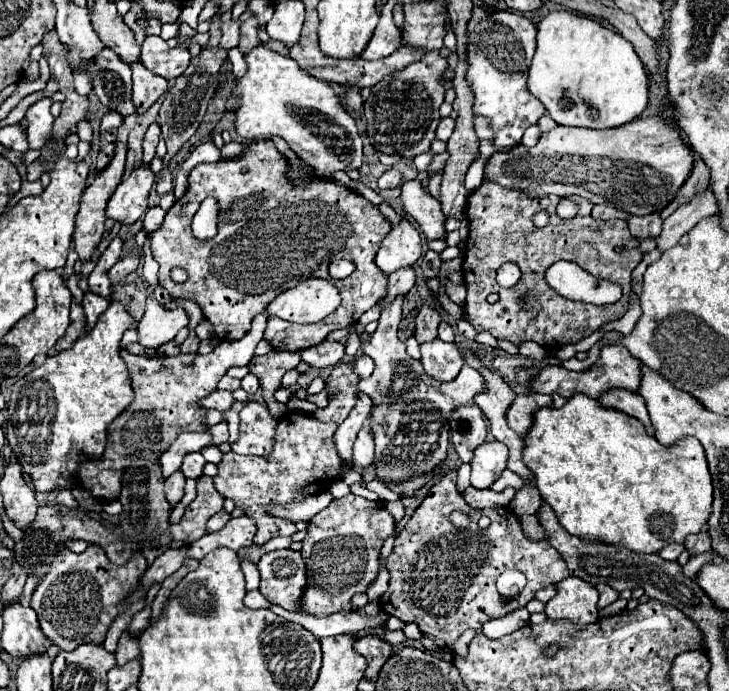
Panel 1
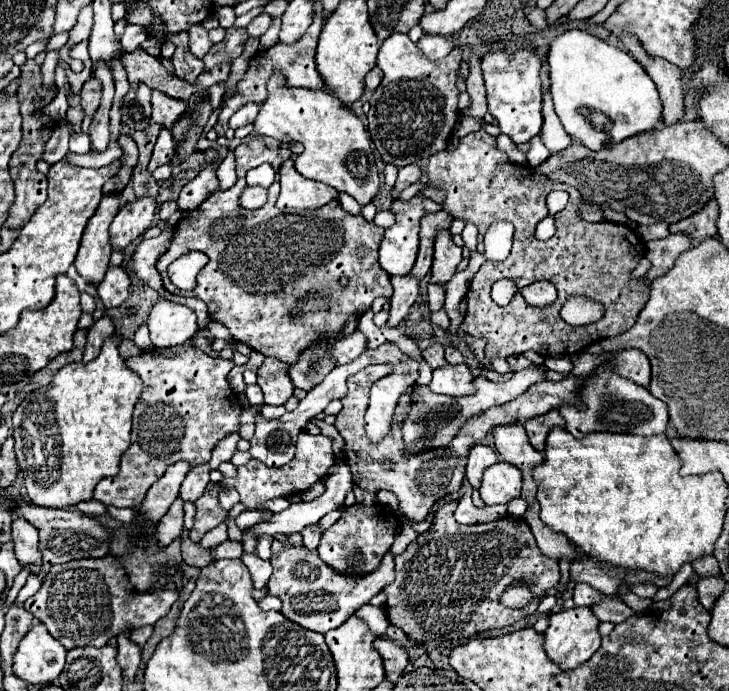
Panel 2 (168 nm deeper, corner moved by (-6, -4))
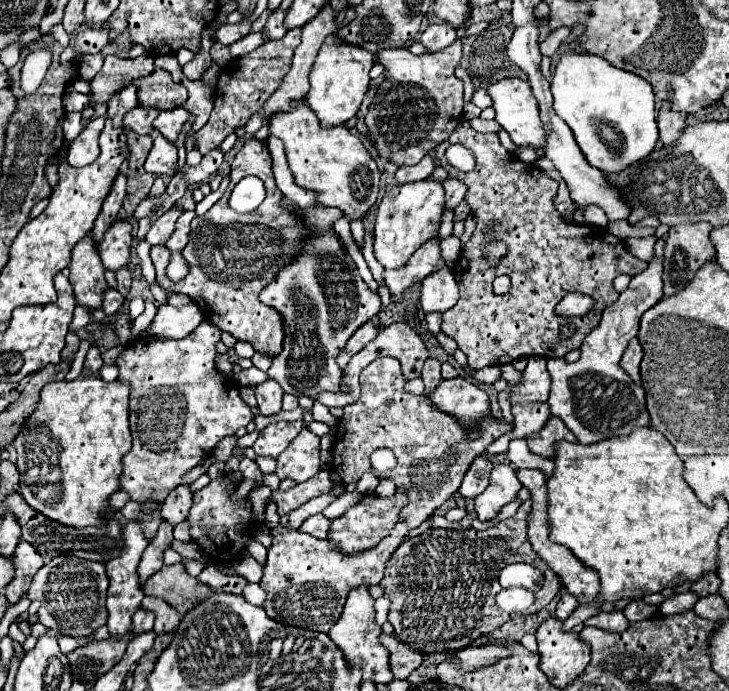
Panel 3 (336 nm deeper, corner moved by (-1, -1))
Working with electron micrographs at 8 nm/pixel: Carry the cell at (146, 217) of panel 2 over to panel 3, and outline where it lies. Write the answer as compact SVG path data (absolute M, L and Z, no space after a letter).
M117 219L111 223L101 243L97 245L99 257L105 269L117 271L129 263L129 247L131 247L131 223L127 219Z

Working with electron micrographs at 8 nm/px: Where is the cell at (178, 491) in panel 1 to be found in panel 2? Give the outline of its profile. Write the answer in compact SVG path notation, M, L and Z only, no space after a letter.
M180 498L174 500L174 504L170 506L170 510L166 512L166 516L160 520L158 524L158 548L166 548L172 540L180 538L182 534L182 522L184 522L184 510L182 510Z

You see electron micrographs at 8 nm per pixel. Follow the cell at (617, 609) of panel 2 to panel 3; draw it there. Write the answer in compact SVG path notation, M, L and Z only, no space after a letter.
M599 611L595 617L589 617L585 625L593 625L599 629L607 629L607 631L623 631L627 629L629 621L623 615L623 611Z

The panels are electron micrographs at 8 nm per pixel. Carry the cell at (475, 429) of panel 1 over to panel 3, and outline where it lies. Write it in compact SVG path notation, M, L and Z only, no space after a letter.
M485 455L475 457L475 461L467 469L467 473L463 477L463 483L459 487L461 497L473 499L479 493L483 493L485 487L489 485L489 473L491 473L491 469L493 469L493 463L489 461L489 457L485 457Z

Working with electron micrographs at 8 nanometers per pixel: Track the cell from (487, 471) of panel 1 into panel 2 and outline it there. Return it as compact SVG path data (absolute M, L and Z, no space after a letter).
M498 462L484 470L482 486L478 492L486 506L494 506L508 504L510 500L518 498L520 488L522 488L522 472L508 462Z

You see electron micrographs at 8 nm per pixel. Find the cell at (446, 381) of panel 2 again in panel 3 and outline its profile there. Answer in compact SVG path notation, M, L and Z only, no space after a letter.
M465 377L441 379L429 397L439 409L455 415L463 427L475 427L477 419L489 413L487 393Z

